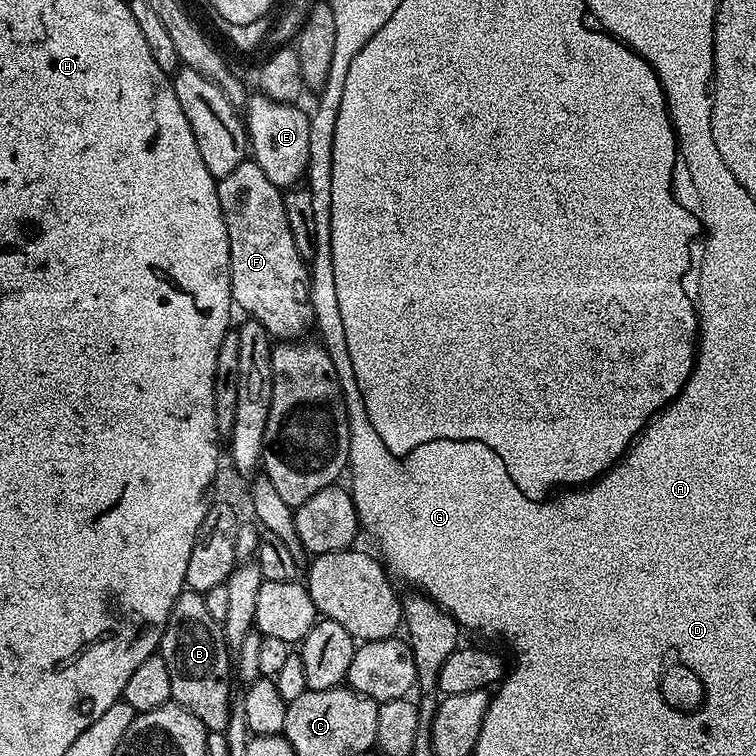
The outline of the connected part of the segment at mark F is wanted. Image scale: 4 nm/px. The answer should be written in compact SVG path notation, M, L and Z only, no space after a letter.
M249 158L235 167L230 174L219 177L216 185L218 202L226 222L226 234L230 242L230 278L232 279L232 302L251 319L267 330L269 337L280 342L296 342L308 327L313 327L312 294L310 291L310 268L294 246L294 234L290 234L290 222L286 222L284 192L262 174L262 166Z

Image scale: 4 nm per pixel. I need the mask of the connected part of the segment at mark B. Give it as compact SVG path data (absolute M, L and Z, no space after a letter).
M185 590L174 602L158 655L165 660L170 674L171 699L194 714L209 732L225 733L234 699L234 660L224 636L223 623L206 610L206 602L199 591Z

